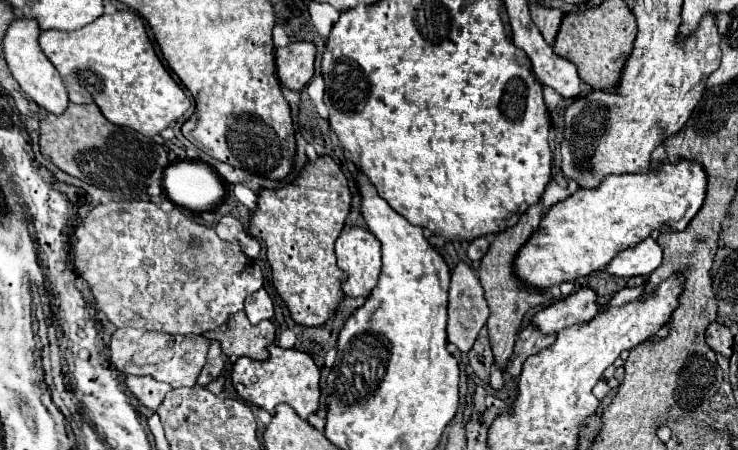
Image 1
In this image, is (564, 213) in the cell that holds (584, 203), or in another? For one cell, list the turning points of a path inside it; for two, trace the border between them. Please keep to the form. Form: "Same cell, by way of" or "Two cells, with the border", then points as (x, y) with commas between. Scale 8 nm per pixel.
Same cell, by way of (574, 208)

